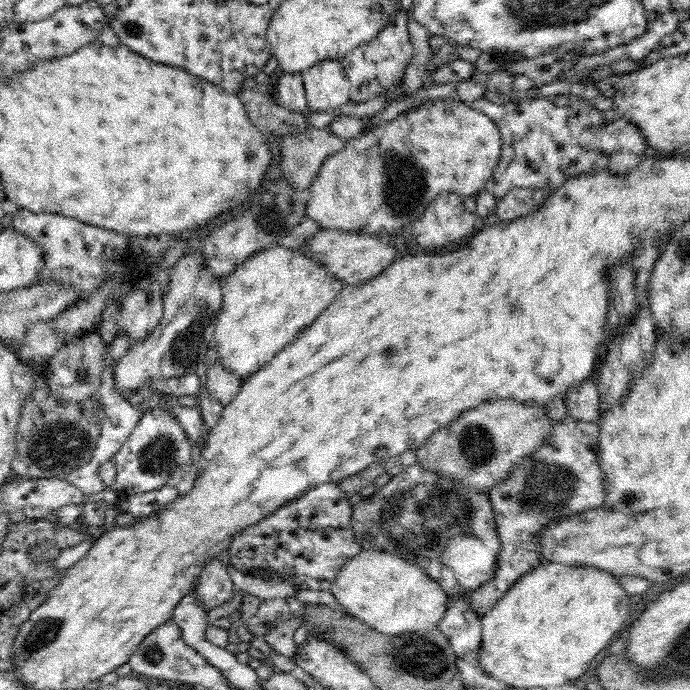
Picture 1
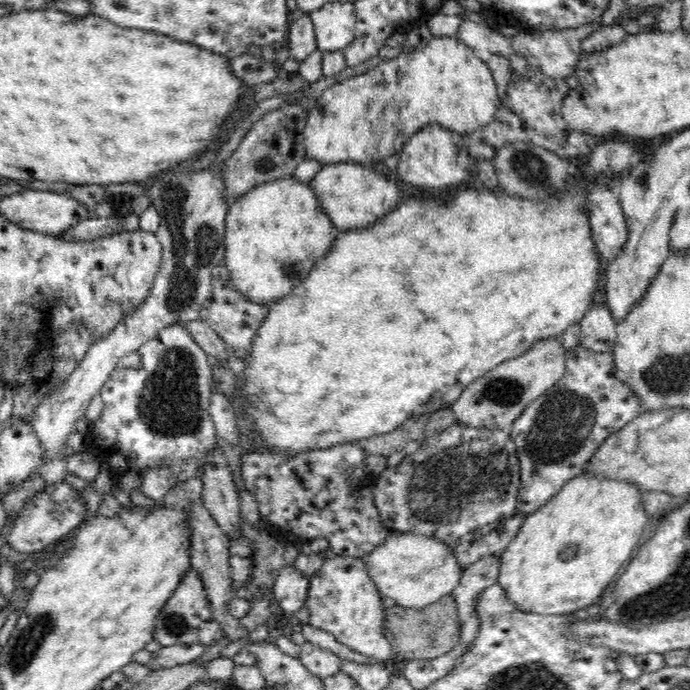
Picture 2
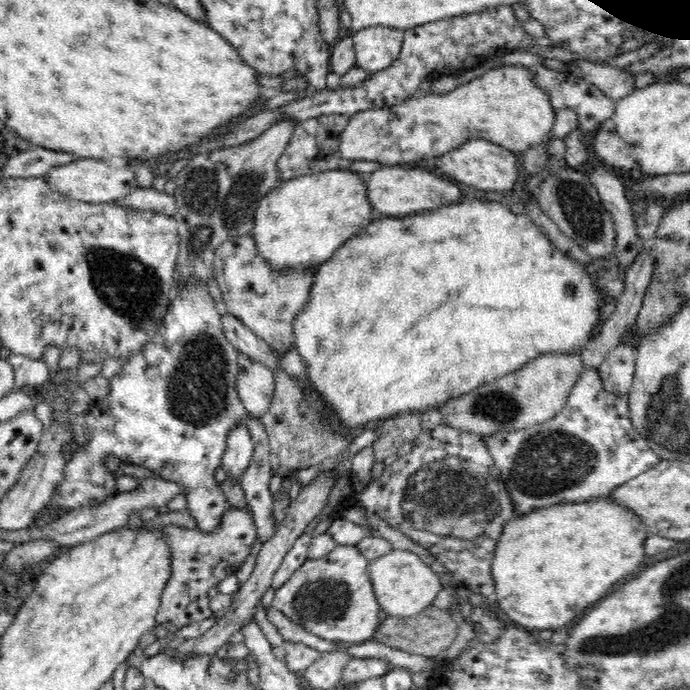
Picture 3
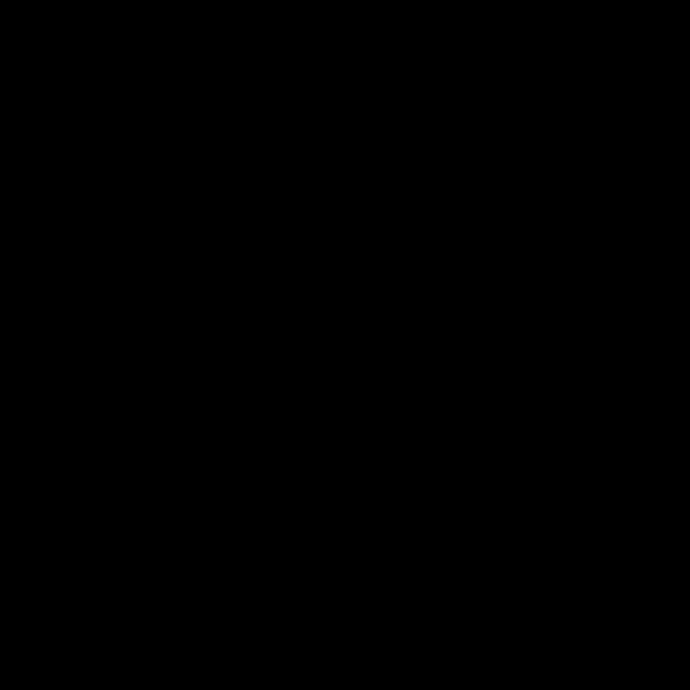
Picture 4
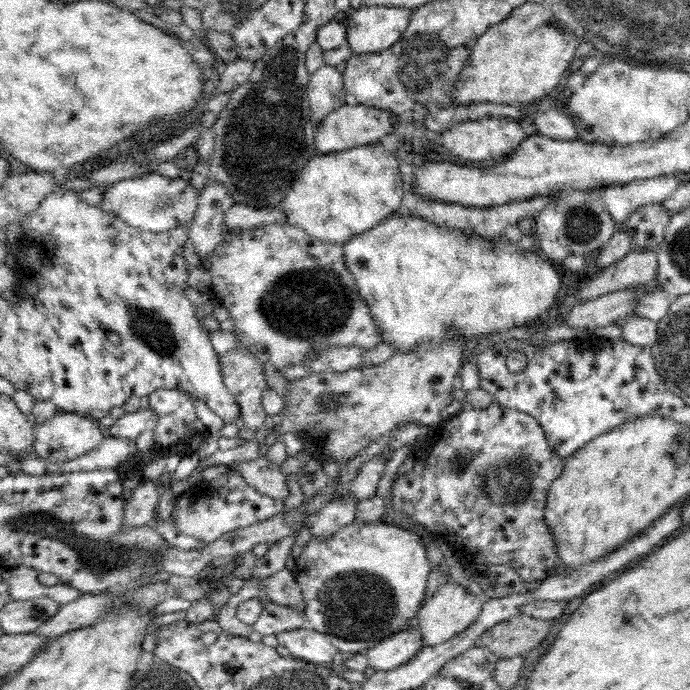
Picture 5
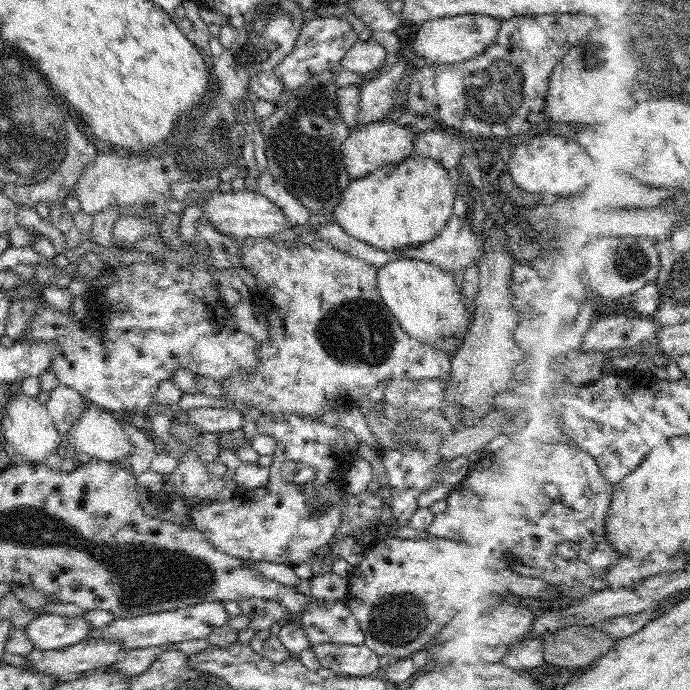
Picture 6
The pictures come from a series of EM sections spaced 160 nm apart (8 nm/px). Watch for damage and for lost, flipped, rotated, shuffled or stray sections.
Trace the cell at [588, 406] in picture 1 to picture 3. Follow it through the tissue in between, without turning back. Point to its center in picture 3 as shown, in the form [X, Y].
[618, 372]

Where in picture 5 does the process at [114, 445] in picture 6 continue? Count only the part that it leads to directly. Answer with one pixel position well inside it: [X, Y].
[67, 437]

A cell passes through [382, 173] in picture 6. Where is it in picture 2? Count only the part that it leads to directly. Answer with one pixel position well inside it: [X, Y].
[273, 234]

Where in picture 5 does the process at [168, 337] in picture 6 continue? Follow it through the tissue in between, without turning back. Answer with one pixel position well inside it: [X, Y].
[89, 273]

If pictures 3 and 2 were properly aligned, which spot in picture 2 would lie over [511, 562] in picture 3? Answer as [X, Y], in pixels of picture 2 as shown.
[531, 545]

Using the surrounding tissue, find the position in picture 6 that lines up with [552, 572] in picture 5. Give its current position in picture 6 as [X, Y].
[600, 592]

